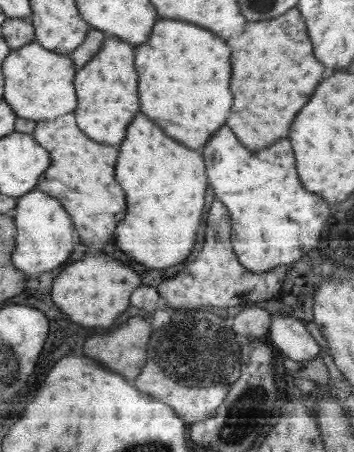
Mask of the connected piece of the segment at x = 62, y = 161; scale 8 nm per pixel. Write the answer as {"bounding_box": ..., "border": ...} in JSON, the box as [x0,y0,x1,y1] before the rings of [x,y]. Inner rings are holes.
{"bounding_box":[32,113,126,247],"border":[[[68,113],[48,121],[42,119],[35,125],[32,135],[51,154],[51,167],[39,178],[35,189],[56,195],[56,199],[70,213],[76,231],[80,231],[82,243],[90,247],[108,245],[116,223],[120,223],[126,215],[126,199],[124,191],[114,179],[114,163],[119,148],[102,145],[86,137],[82,129],[74,123],[73,113]],[[78,215],[78,217],[76,217]]]}

